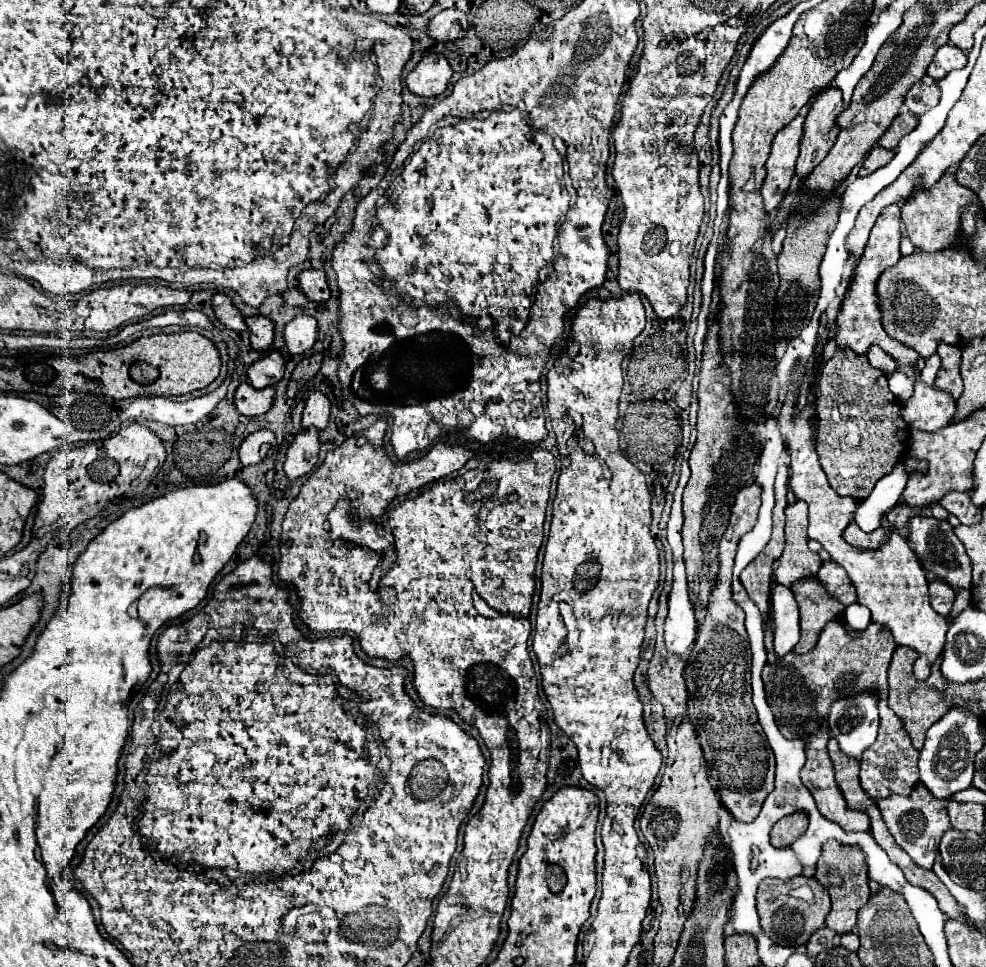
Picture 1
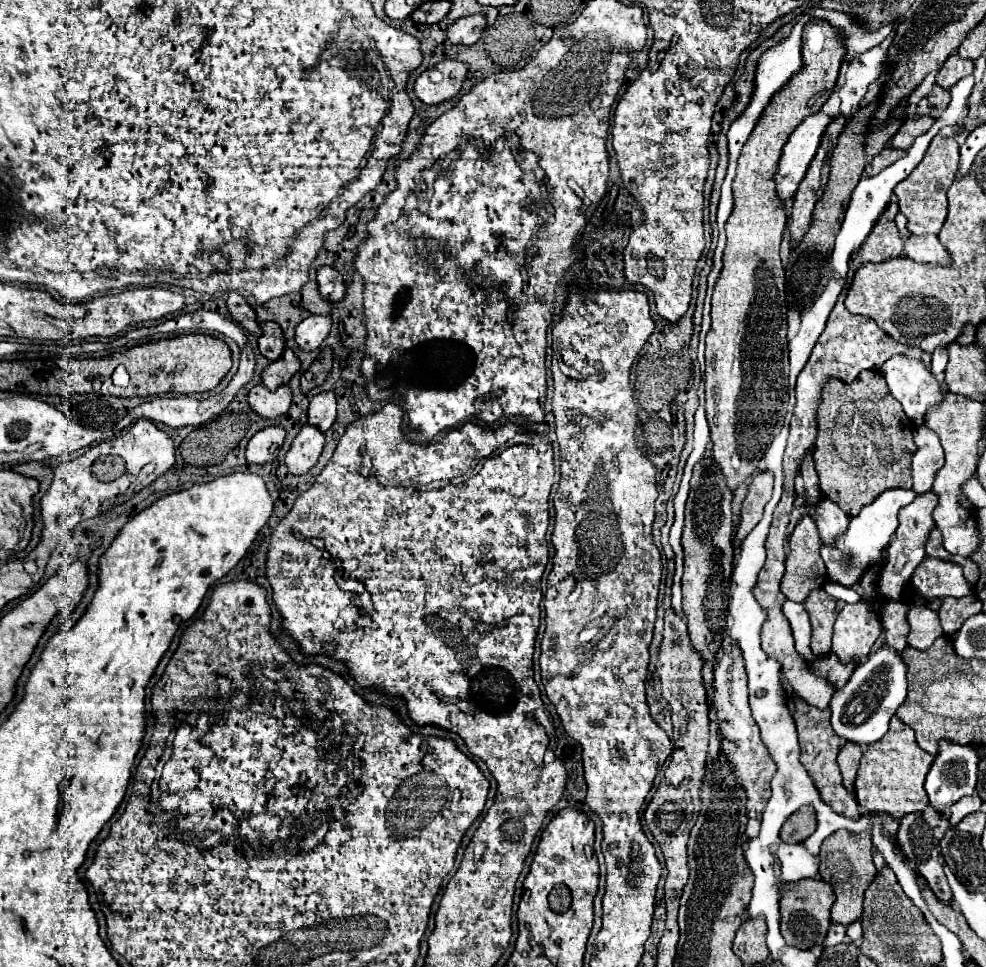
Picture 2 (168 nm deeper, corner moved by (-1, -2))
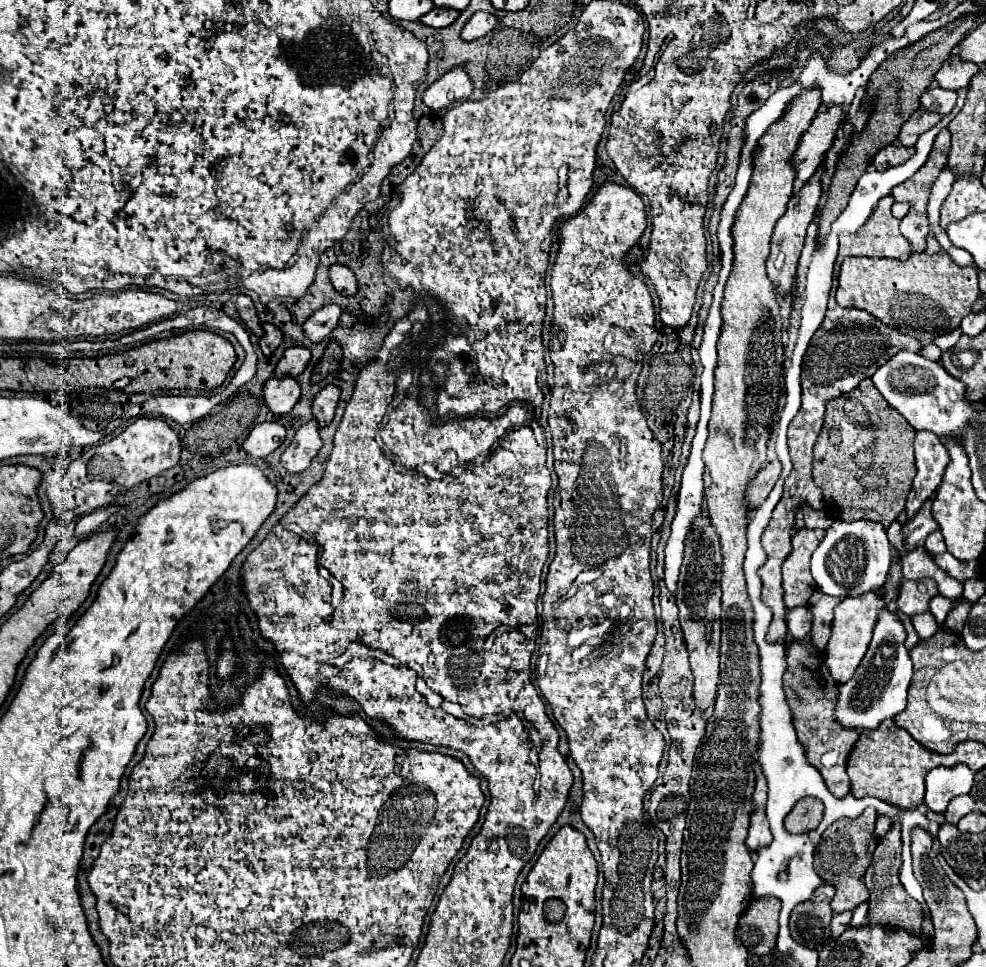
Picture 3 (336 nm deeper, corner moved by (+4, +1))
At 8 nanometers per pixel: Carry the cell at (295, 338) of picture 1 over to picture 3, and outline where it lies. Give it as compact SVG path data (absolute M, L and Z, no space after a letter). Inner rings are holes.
M325 305L319 311L315 311L305 323L303 323L303 333L307 339L313 343L321 343L335 327L341 315L339 305Z

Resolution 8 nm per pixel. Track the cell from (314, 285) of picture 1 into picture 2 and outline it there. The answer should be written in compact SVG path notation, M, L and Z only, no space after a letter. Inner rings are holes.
M322 266L318 270L318 288L322 298L336 302L342 300L346 294L346 282L342 278L342 274L338 270L334 270L332 266Z

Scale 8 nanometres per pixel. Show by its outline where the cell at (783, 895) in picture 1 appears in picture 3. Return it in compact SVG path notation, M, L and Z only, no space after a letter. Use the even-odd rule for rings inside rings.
M823 883L813 891L813 901L799 903L789 917L789 929L791 937L811 949L821 949L825 941L829 939L829 921L833 917L833 911L829 907L829 901L835 895L835 887Z

